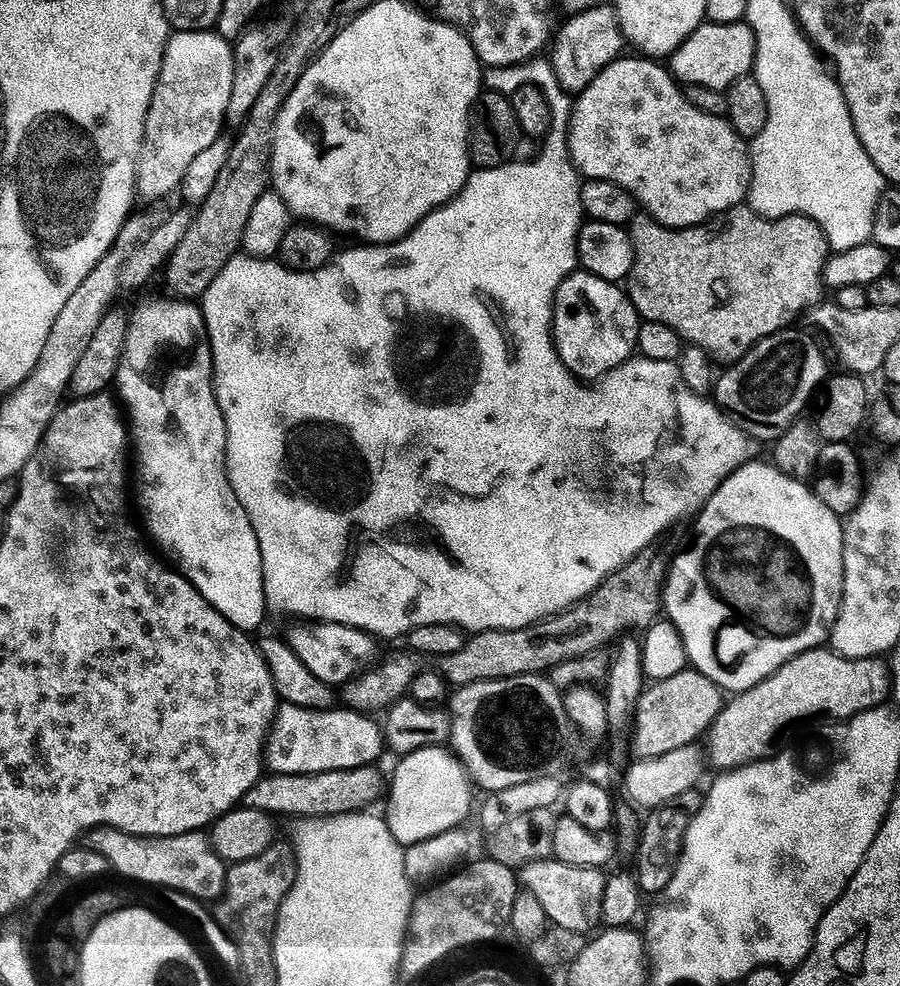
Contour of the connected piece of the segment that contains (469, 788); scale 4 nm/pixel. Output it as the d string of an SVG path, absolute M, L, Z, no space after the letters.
M437 746L405 752L397 760L400 761L392 772L392 785L389 783L386 788L388 805L382 809L386 826L397 842L407 846L434 838L444 831L459 829L468 811L474 808L474 785L460 757L447 747Z

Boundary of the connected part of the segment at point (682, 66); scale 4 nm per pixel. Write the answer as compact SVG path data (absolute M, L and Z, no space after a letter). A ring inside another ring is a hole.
M701 22L675 48L670 57L670 71L681 85L710 86L724 92L738 78L749 75L756 57L756 42L750 26L738 23ZM672 63L672 64L671 64Z

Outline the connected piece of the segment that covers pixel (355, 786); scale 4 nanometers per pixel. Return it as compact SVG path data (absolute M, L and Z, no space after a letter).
M375 765L343 768L302 774L282 774L269 771L261 775L250 790L246 790L242 804L254 810L268 813L273 818L318 818L319 816L340 816L342 813L357 812L369 807L384 790L384 781Z

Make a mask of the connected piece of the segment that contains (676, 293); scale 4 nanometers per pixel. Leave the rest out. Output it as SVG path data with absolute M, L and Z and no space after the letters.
M739 204L727 211L719 213L711 222L694 228L667 228L660 224L647 212L637 211L631 224L627 225L628 237L632 240L632 249L636 257L626 277L626 291L630 302L636 308L641 321L653 320L668 326L672 331L680 335L681 341L698 346L706 350L717 365L727 366L733 364L738 358L742 358L762 338L766 338L775 332L783 332L785 328L793 323L792 320L799 312L807 313L809 310L821 303L823 292L826 292L824 283L824 267L830 255L830 247L826 234L820 229L820 224L814 222L809 216L780 216L776 220L770 219L754 211L746 204Z

